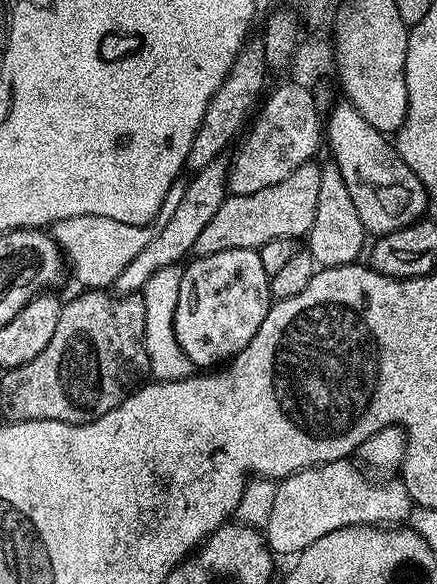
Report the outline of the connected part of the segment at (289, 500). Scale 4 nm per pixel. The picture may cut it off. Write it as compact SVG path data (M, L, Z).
M347 458L323 463L317 467L308 467L305 471L287 475L276 483L274 506L266 528L268 547L273 553L277 556L295 557L310 545L314 545L318 537L326 537L326 533L334 533L334 529L369 525L400 525L409 518L414 504L408 492L408 484L403 478L396 477L389 483L371 483L352 462L351 458Z

